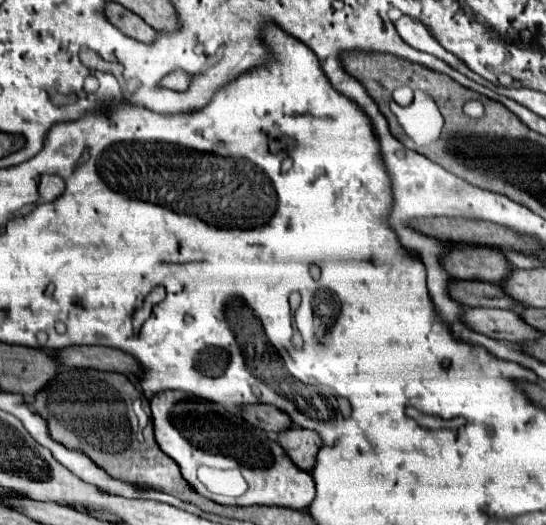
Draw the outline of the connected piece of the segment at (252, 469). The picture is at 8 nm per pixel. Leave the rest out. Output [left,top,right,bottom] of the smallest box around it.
[151,391,315,509]

